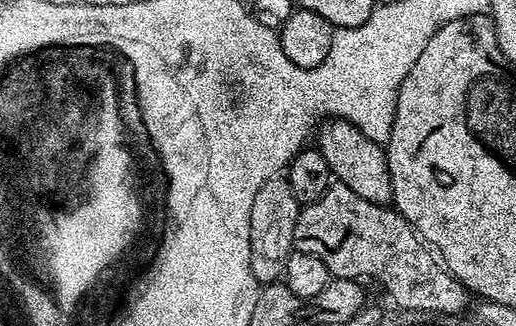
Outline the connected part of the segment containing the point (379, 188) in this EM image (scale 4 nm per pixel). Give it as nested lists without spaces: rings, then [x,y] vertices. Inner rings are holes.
[[[330,118],[317,129],[316,146],[320,154],[324,154],[324,162],[328,162],[331,177],[337,183],[348,186],[352,194],[360,194],[360,198],[368,198],[368,202],[373,204],[391,203],[390,175],[383,145],[372,142],[359,128],[346,120]]]

